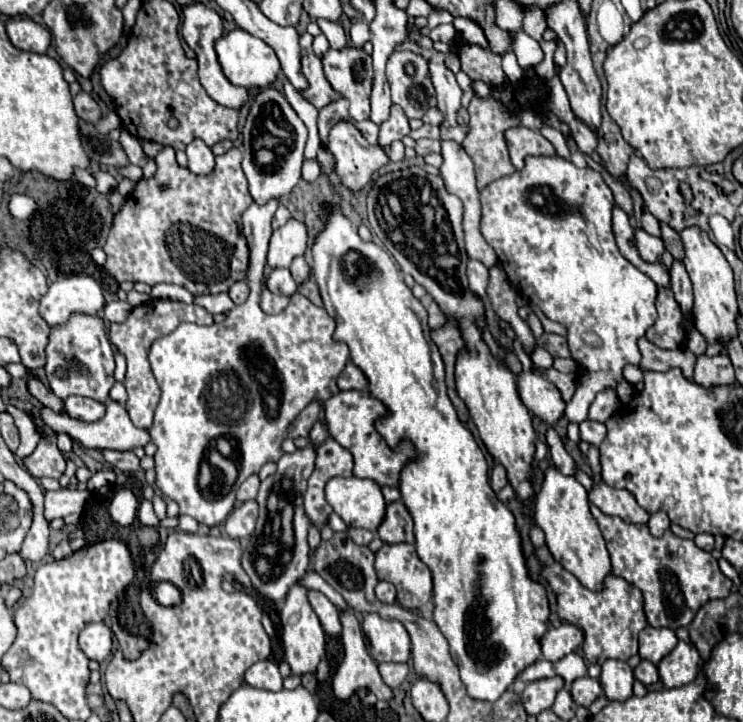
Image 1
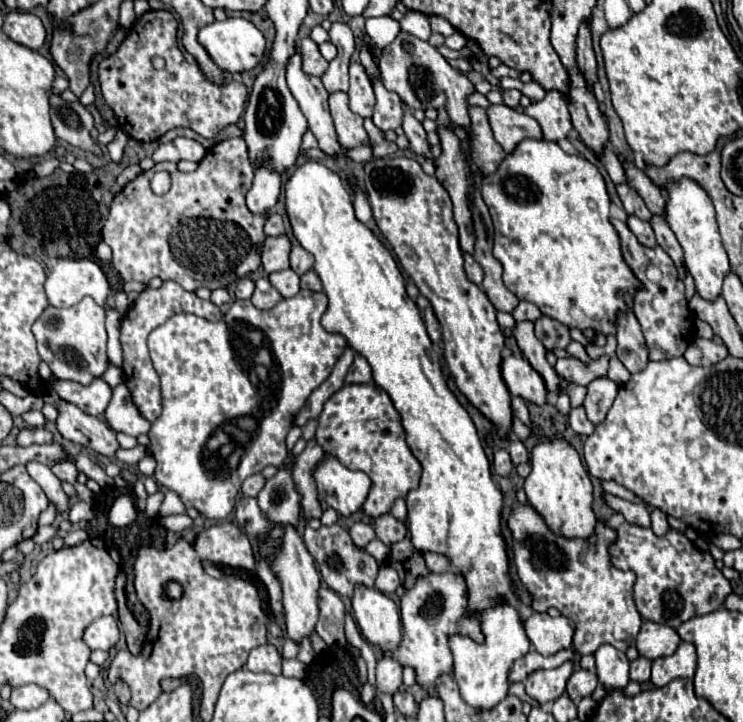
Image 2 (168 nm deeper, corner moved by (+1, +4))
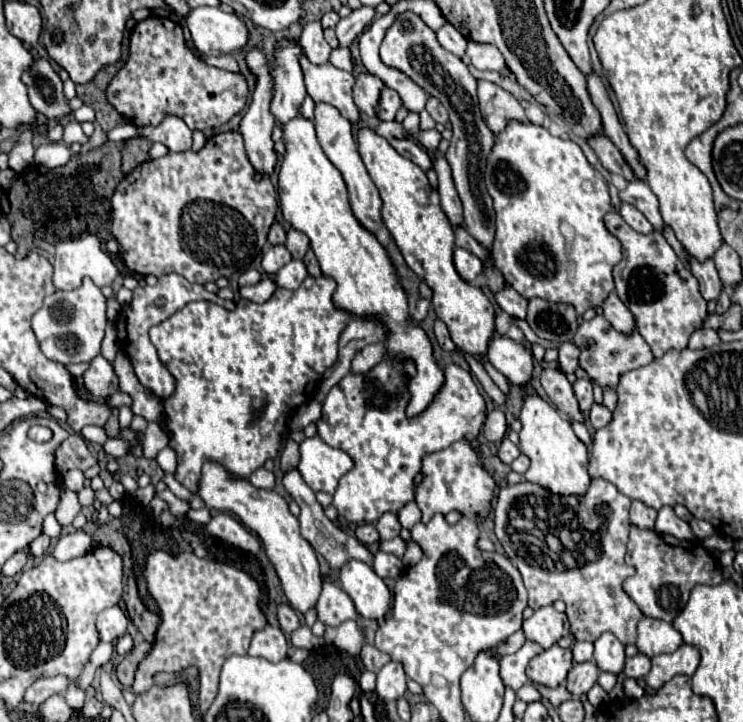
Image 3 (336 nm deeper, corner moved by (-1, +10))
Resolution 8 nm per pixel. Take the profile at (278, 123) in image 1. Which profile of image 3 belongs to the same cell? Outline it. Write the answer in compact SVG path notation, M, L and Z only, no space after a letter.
M283 40L277 44L275 64L273 64L273 100L271 112L277 120L277 128L273 130L273 140L281 140L281 124L299 116L299 106L307 94L303 84L303 74L299 66L299 54L303 54L301 46L295 40Z

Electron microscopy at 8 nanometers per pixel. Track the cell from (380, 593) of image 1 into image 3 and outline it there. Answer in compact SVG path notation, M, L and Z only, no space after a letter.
M377 552L373 558L373 570L381 576L381 578L397 578L403 570L403 562L395 556L395 554L387 554L387 552Z

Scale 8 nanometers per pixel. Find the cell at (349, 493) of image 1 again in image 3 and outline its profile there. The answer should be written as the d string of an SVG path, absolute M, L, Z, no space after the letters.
M319 436L305 438L299 444L299 466L303 480L313 492L327 492L333 494L337 488L337 482L343 474L347 474L353 468L351 456L347 456L343 450L331 448Z

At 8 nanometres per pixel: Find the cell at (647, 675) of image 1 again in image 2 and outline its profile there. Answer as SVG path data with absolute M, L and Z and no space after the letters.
M639 656L637 660L631 662L631 672L629 672L631 680L635 682L647 682L651 678L651 662L643 656Z

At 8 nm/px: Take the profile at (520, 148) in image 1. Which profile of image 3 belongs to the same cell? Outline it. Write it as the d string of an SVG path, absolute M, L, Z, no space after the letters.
M477 80L477 98L483 120L493 134L499 134L511 118L527 122L517 98L493 82Z

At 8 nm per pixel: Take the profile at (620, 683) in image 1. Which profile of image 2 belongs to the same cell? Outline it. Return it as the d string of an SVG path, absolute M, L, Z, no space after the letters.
M601 644L595 652L597 678L605 688L625 688L629 682L629 660L625 652L615 650L611 644Z

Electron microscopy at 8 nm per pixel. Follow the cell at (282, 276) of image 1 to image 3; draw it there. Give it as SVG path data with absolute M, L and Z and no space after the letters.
M291 260L289 264L285 264L285 266L275 274L277 286L287 288L287 290L299 288L305 278L307 278L307 268L305 268L303 260Z

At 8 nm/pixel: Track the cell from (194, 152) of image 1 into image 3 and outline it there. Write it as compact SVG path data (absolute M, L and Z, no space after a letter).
M165 116L157 126L139 126L137 134L149 142L161 142L171 152L191 150L191 130L177 116Z

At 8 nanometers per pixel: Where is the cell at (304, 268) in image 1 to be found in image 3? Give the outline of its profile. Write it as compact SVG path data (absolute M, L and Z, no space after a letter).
M289 228L289 230L287 230L285 248L291 252L293 258L301 260L301 258L305 256L307 248L309 248L309 238L307 238L303 232L299 232L299 230L295 230L295 228Z

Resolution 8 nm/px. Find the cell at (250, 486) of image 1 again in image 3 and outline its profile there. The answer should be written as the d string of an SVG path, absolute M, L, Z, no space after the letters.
M265 468L255 470L249 480L251 480L251 484L257 486L257 488L267 488L267 490L269 490L269 488L275 486L275 476L273 476L273 472L269 472L269 470L265 470Z

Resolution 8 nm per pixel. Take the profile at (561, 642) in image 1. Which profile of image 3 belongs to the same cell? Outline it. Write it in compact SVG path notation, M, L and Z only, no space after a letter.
M543 606L523 622L523 634L527 640L537 642L541 648L551 648L559 638L569 634L567 616L557 612L553 606Z

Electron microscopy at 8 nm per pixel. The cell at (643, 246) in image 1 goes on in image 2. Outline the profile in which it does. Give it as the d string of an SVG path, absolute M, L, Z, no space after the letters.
M629 216L627 226L631 228L631 232L637 236L637 240L639 240L643 246L649 246L649 248L657 246L657 240L653 238L653 228L649 226L649 222L645 222L645 220L637 218L637 216Z

